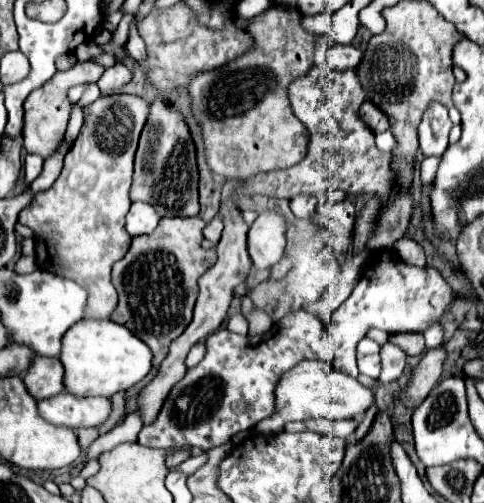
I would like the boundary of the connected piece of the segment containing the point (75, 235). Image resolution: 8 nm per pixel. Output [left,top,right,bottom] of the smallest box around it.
[19,94,149,320]

